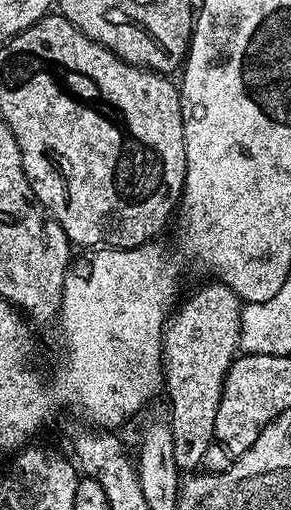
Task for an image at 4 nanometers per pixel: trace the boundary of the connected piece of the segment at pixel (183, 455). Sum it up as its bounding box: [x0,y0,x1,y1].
[163,283,243,474]

